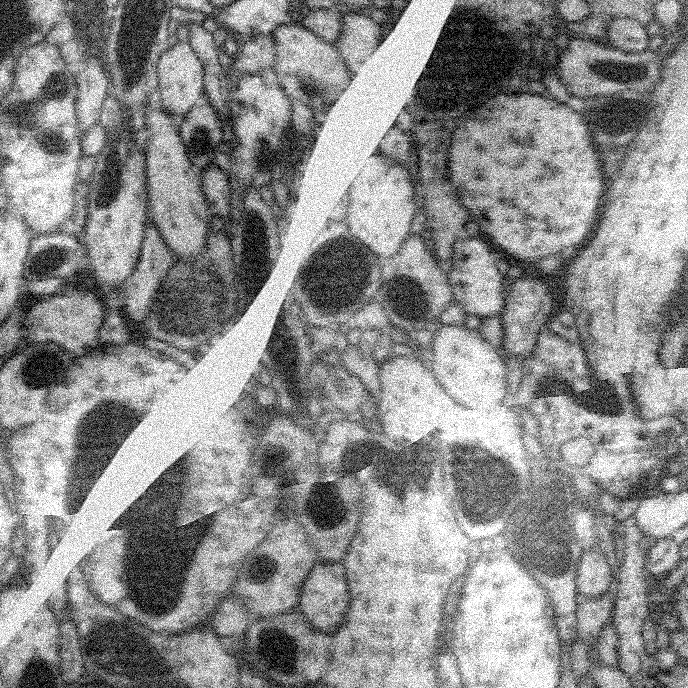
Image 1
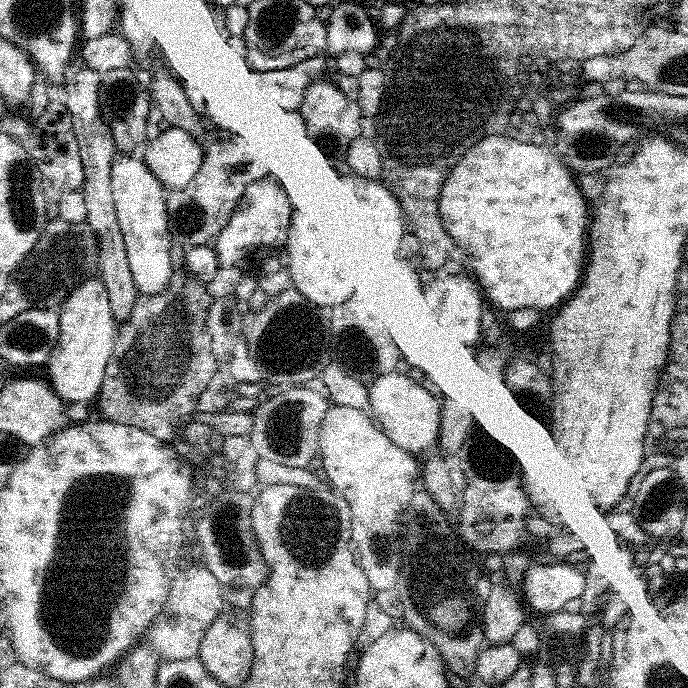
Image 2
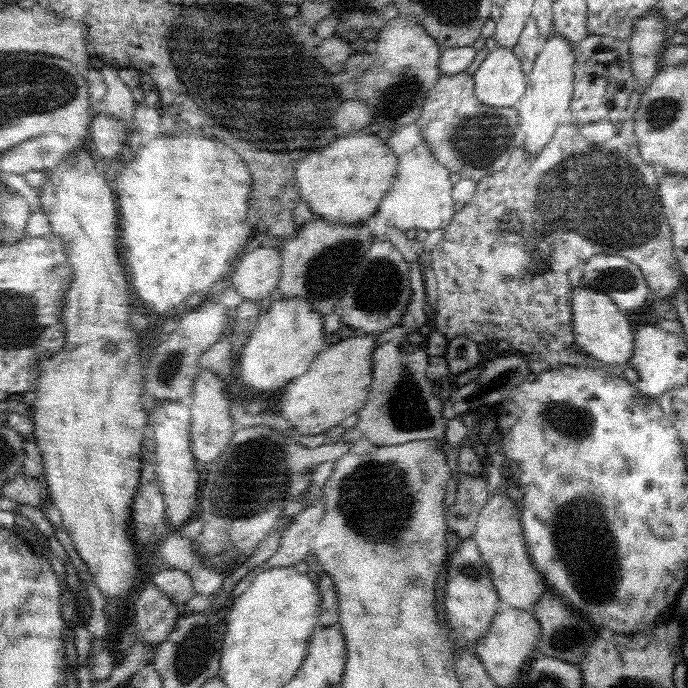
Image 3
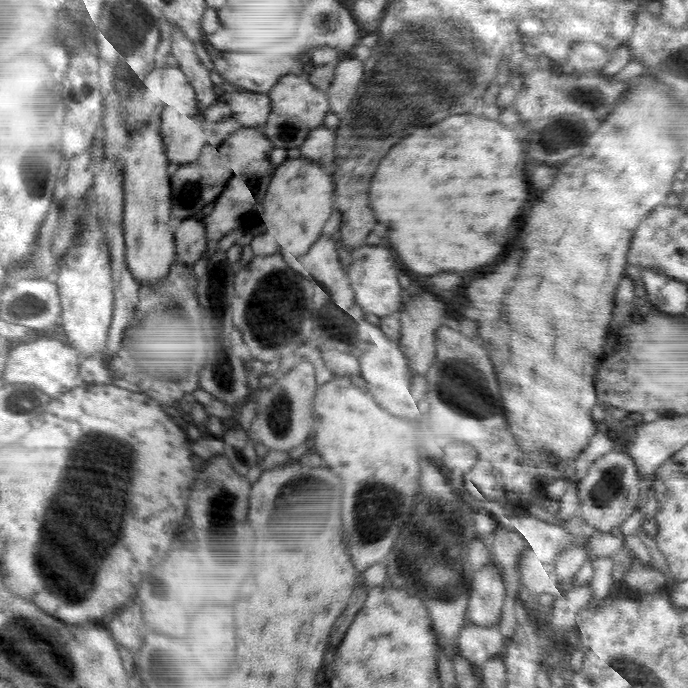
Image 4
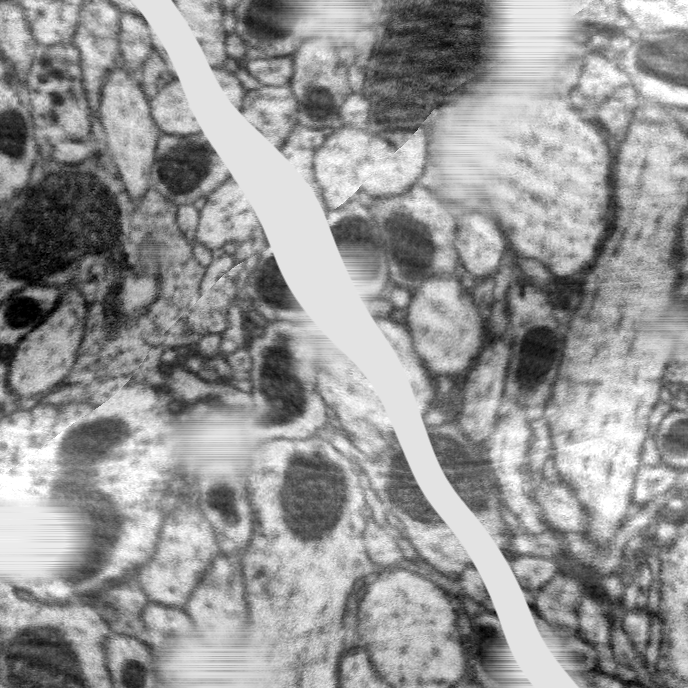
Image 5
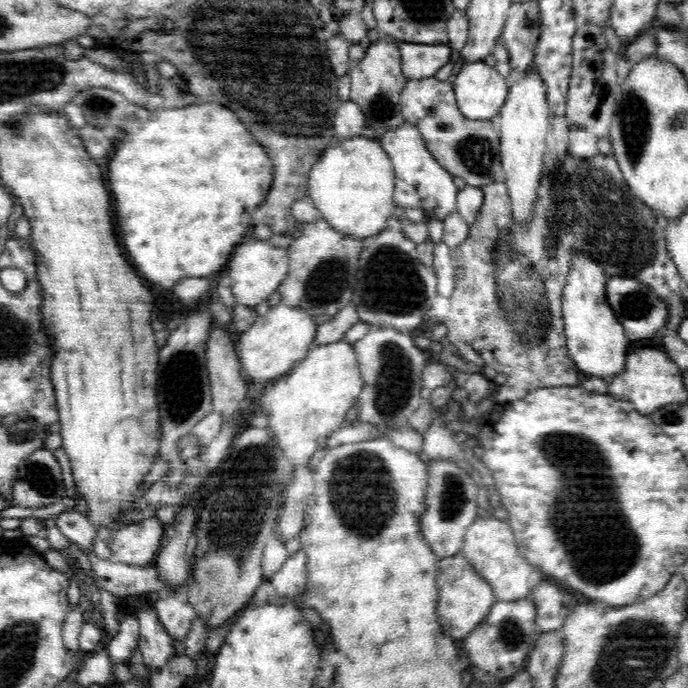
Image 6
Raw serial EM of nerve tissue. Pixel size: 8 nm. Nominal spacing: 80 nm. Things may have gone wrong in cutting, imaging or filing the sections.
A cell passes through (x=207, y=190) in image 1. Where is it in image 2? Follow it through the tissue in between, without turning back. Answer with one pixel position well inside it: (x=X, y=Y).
(x=200, y=260)

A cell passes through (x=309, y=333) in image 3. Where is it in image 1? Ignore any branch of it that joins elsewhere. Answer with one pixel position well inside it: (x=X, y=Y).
(x=474, y=372)

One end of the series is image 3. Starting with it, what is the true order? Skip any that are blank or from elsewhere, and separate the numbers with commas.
3, 5, 6, 2, 4, 1

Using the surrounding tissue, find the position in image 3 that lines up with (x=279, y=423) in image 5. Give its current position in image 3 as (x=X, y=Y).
(x=416, y=426)

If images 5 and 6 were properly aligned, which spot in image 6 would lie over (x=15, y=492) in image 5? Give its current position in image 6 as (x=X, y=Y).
(x=647, y=497)

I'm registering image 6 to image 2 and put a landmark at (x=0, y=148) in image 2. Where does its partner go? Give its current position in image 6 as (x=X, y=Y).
(x=645, y=72)

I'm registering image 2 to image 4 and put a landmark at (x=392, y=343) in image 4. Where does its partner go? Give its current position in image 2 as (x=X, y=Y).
(x=435, y=402)

